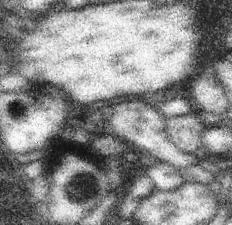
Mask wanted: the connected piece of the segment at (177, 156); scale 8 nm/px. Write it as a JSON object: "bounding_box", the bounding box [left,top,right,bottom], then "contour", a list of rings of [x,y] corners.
{"bounding_box":[108,99,199,169],"contour":[[[138,99],[126,100],[126,102],[120,102],[112,107],[114,108],[114,114],[108,121],[109,127],[115,136],[127,142],[131,148],[148,154],[156,158],[157,161],[172,164],[178,169],[190,168],[194,164],[199,164],[199,159],[194,154],[183,152],[170,142],[165,130],[165,119],[155,107],[152,108],[151,105]]]}

